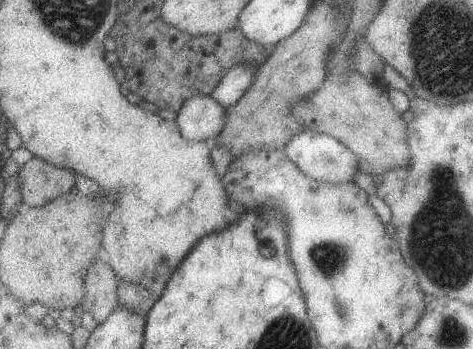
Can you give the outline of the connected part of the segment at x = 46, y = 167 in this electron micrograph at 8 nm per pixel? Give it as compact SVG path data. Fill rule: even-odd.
M39 157L29 160L21 168L19 175L24 200L31 208L47 206L78 185L75 170L59 167Z

